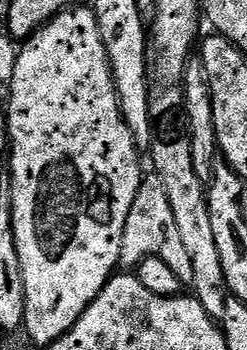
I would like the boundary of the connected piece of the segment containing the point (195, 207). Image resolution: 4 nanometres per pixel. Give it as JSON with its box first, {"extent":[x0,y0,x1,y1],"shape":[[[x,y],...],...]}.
{"extent":[152,139,230,319],"shape":[[[186,139],[154,142],[152,165],[156,168],[153,169],[155,177],[162,179],[162,187],[166,187],[166,196],[170,199],[170,207],[174,210],[174,220],[178,222],[182,244],[190,254],[190,263],[194,263],[194,279],[190,282],[191,292],[198,299],[198,303],[206,307],[206,311],[213,319],[223,318],[230,294],[226,287],[226,275],[222,275],[222,258],[218,255],[214,226],[210,223],[206,185],[192,166],[190,143]]]}

